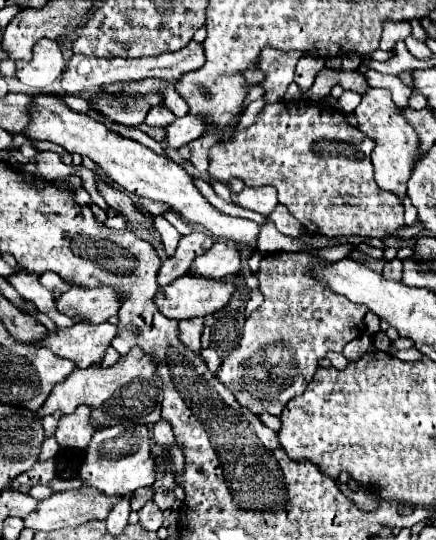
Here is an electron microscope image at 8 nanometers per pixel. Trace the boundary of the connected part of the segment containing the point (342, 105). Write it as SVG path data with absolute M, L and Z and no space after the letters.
M346 90L346 92L338 98L338 110L344 112L344 114L354 112L354 108L356 108L358 104L359 94L356 92L350 92L350 90Z

